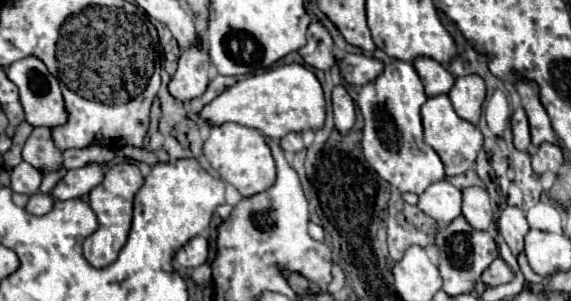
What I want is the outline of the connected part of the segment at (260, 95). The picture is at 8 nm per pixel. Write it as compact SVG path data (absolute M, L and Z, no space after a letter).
M292 63L268 68L264 73L248 75L212 99L204 109L198 113L200 119L208 121L210 125L222 123L240 123L246 127L254 127L262 131L266 137L280 139L290 131L304 131L304 129L320 129L326 117L324 109L324 93L316 75L304 67L303 64Z

